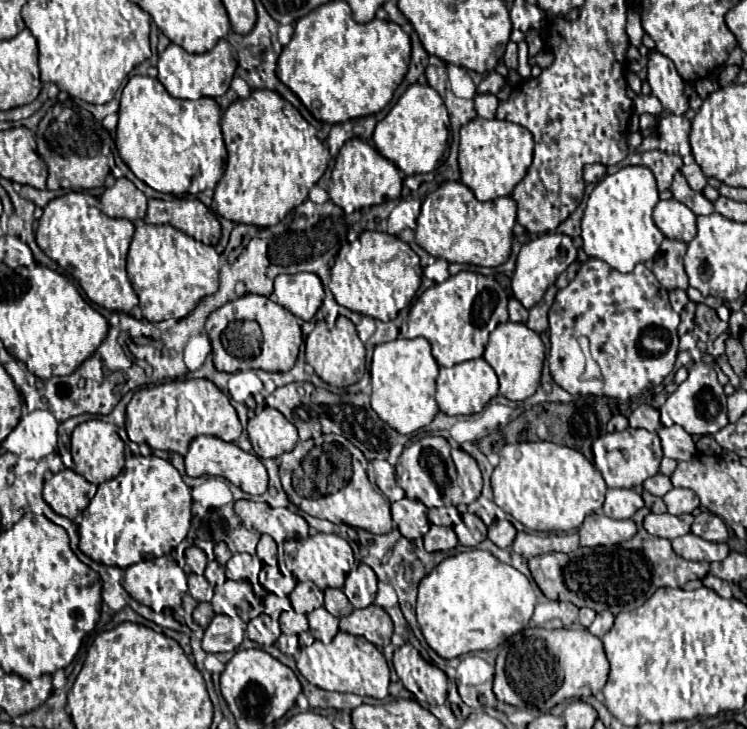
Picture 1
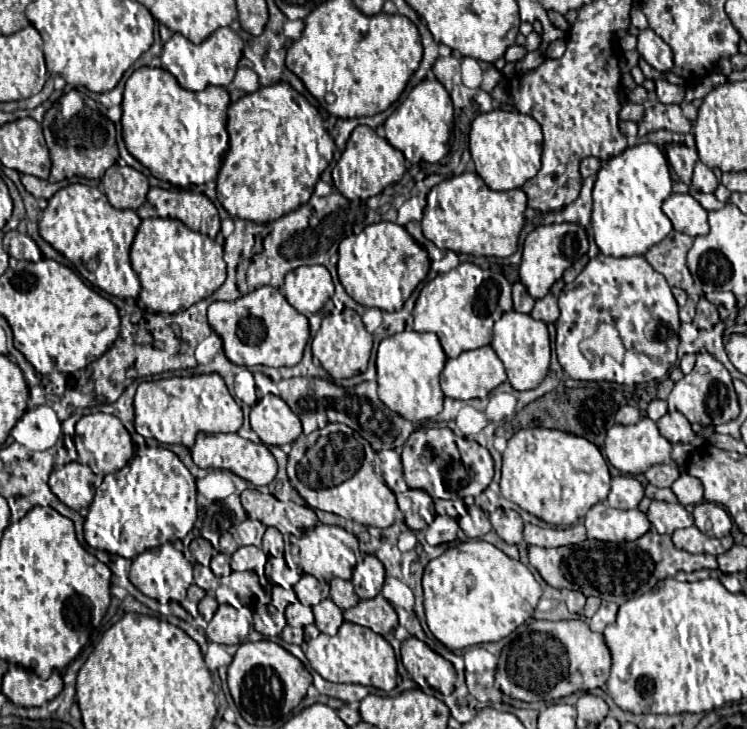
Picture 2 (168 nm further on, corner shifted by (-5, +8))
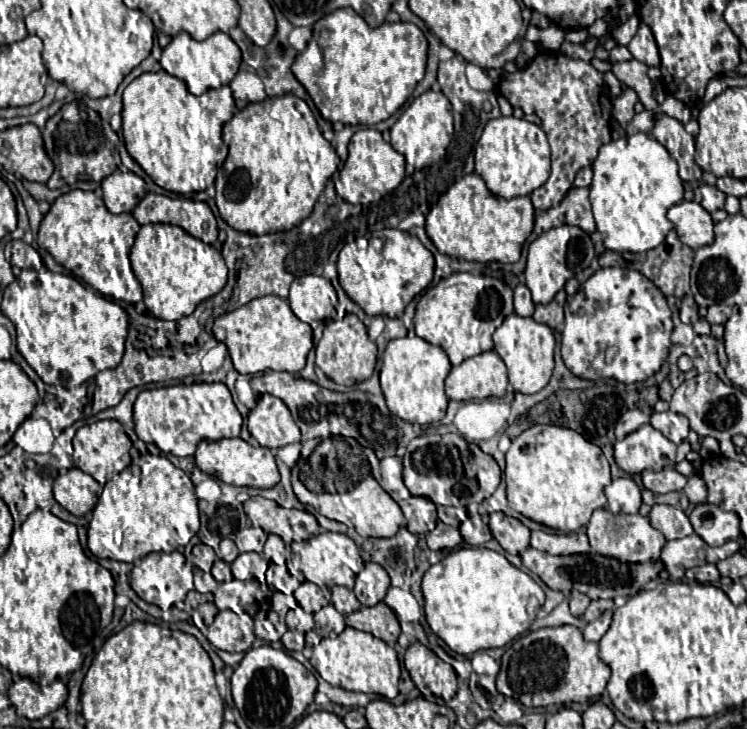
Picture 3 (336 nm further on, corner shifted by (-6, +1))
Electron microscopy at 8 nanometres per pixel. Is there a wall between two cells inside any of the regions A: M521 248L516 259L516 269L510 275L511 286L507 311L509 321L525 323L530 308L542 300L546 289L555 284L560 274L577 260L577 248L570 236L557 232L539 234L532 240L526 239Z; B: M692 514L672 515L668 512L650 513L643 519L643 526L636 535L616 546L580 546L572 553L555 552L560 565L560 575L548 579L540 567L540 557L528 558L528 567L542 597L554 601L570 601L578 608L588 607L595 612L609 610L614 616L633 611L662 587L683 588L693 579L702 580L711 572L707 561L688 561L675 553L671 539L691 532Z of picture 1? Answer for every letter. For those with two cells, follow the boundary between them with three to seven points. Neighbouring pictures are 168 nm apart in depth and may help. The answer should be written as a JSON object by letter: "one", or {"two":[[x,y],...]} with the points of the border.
{"A":{"two":[[510,295],[513,295],[529,309]]},"B":{"two":[[641,527],[651,534],[670,540]]}}

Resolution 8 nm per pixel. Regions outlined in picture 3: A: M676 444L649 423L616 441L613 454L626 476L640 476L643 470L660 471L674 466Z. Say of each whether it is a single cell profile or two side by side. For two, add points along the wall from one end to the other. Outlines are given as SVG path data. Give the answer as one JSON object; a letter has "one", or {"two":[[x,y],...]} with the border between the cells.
{"A":"one"}

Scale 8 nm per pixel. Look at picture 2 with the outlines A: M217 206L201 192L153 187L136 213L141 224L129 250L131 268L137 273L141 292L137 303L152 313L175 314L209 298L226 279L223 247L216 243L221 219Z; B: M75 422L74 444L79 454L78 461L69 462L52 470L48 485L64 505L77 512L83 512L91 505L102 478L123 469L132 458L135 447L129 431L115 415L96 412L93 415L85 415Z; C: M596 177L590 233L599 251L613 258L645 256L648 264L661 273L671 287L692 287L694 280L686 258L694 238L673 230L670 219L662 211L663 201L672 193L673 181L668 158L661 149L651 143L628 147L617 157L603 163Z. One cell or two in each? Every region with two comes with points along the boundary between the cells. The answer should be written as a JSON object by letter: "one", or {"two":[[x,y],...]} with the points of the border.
{"A":{"two":[[141,220],[145,217],[178,218],[186,226],[202,232],[213,239]]},"B":{"two":[[77,461],[86,464],[102,477]]},"C":{"two":[[672,230],[654,244],[645,255]]}}

